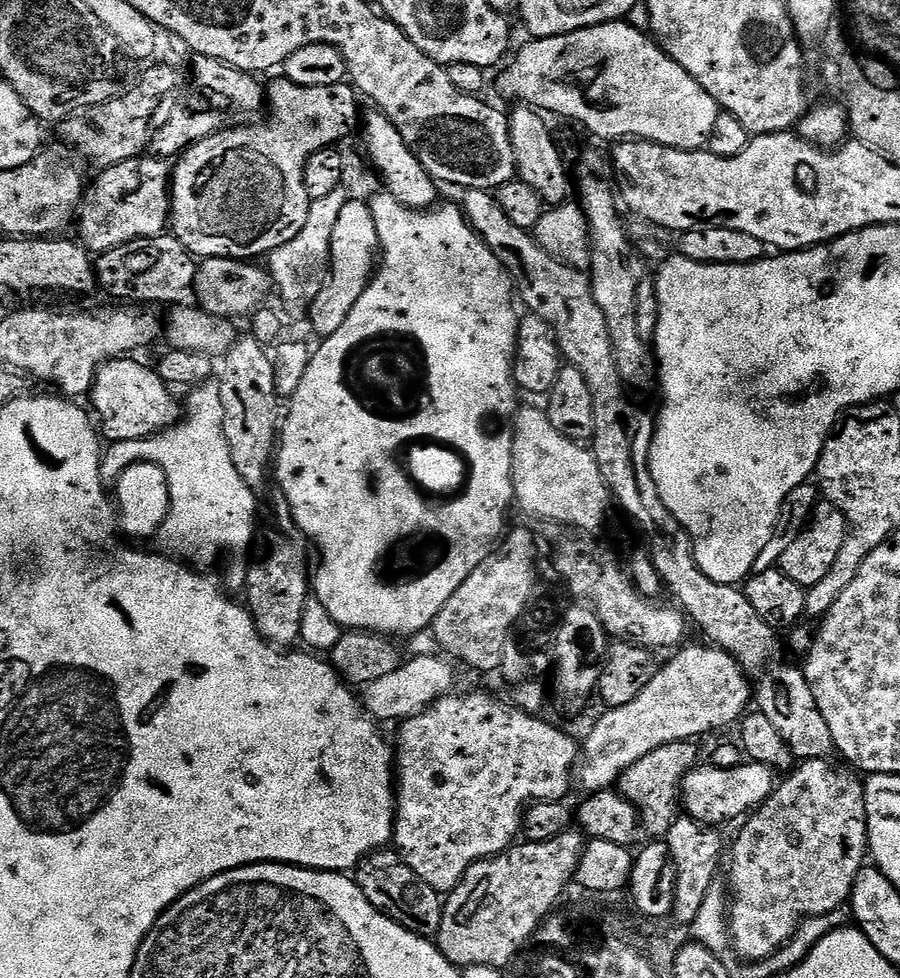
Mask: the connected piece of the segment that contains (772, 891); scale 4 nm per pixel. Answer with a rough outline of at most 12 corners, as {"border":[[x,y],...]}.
{"border":[[797,763],[731,841],[728,934],[769,960],[849,903],[865,781]]}

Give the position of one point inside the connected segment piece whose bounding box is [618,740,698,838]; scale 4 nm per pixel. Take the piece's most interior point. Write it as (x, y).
(652, 785)

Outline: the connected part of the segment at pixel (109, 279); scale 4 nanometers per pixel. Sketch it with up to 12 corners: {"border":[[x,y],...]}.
{"border":[[171,234],[95,257],[116,302],[185,303],[197,257]]}

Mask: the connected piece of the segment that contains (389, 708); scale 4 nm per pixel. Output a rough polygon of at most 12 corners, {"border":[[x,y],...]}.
{"border":[[443,655],[405,659],[366,685],[377,722],[422,714],[456,684]]}

